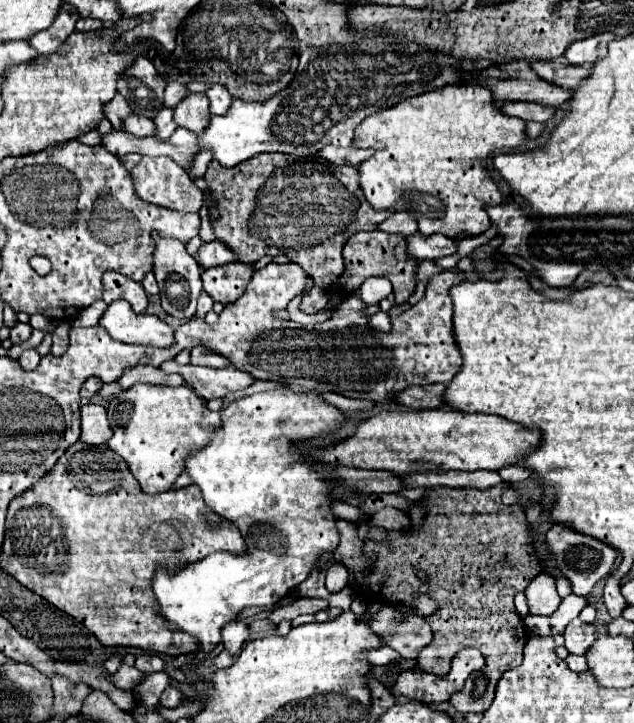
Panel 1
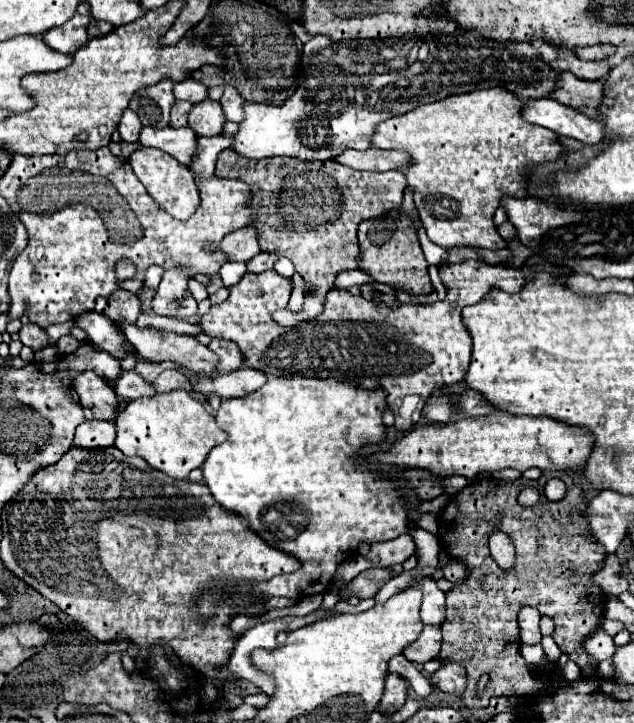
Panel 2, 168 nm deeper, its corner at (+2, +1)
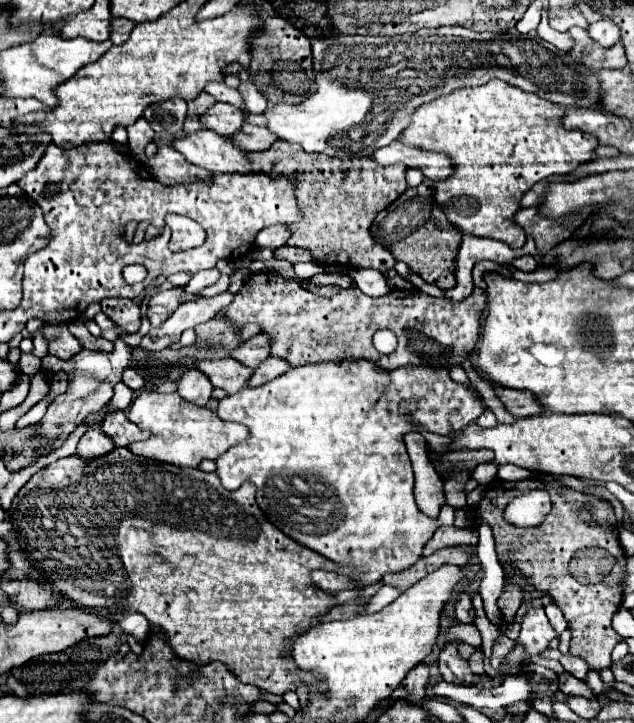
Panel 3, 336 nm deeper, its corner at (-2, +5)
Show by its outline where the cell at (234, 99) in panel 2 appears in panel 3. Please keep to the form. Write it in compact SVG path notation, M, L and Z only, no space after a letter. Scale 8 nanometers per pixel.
M243 81L239 87L243 99L245 99L245 107L249 113L265 113L269 107L267 97L251 83L251 81Z

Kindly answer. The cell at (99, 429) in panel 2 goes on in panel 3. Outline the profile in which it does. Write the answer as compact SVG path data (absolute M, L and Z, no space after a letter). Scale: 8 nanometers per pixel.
M89 429L77 443L77 455L85 461L111 453L111 449L115 449L113 441L101 429Z

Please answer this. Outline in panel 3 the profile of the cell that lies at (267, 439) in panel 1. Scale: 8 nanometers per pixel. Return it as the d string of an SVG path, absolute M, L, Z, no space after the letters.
M329 361L291 367L285 375L261 387L249 387L219 401L217 415L223 421L247 425L249 437L217 459L217 475L229 491L239 489L245 481L255 483L257 505L275 527L339 565L355 565L361 573L359 581L349 581L335 573L313 571L311 577L319 589L329 593L359 589L381 581L387 573L409 569L421 557L425 543L433 537L437 527L454 525L453 507L445 505L437 519L429 519L415 505L413 469L403 435L419 429L449 435L473 423L483 411L485 405L473 387L451 381L449 369L417 365L409 371L407 367L383 371L371 361Z

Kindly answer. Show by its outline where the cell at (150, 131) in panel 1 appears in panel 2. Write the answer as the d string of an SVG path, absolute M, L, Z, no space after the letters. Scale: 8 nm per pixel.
M141 127L139 141L145 147L155 147L173 155L183 165L187 165L195 155L195 133L189 127L181 127L181 129Z

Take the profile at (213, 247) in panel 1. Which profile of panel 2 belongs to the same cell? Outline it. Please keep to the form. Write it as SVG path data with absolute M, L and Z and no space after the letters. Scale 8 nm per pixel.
M251 227L227 233L219 243L219 249L227 255L227 261L249 261L261 249L257 243L257 231Z

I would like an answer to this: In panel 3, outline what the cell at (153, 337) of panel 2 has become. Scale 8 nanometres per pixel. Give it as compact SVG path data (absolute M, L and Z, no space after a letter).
M231 357L221 361L201 361L201 363L189 361L189 365L197 365L197 369L201 369L215 387L225 389L229 395L243 391L253 373L253 369L247 369L245 365L241 365Z

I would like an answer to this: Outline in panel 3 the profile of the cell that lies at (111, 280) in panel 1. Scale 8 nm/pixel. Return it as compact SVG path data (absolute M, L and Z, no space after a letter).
M103 299L101 301L103 313L117 323L125 333L137 333L141 325L141 311L139 305L131 299Z

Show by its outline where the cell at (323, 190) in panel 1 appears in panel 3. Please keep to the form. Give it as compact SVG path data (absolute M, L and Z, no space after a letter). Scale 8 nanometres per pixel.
M353 159L353 161L347 161L343 163L343 169L337 171L337 173L295 173L295 175L289 175L289 173L269 173L271 177L279 177L279 175L287 175L287 177L293 177L297 181L297 203L303 207L303 219L299 223L293 223L289 225L289 231L291 231L291 237L287 241L287 245L293 245L293 247L303 247L303 249L309 249L311 255L313 255L313 261L321 263L321 265L339 265L339 267L345 267L345 269L351 269L351 267L371 267L371 269L377 269L381 273L385 273L387 269L391 269L395 265L395 259L391 257L391 251L383 245L379 245L373 237L371 237L371 225L373 225L373 219L377 215L377 211L389 207L405 189L407 189L407 181L405 181L405 171L407 167L405 165L389 165L389 167L381 167L379 163L375 163L373 159Z

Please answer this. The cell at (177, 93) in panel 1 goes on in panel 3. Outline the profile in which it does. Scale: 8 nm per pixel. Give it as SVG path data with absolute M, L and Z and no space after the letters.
M207 83L205 91L207 91L209 95L213 95L217 101L229 103L229 105L239 107L241 111L245 111L245 109L243 109L243 97L239 97L239 91L237 91L237 89L227 87L225 83Z

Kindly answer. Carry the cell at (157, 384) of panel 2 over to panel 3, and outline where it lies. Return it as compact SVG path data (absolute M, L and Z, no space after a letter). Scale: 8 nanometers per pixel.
M189 369L179 381L179 395L189 401L189 403L195 403L199 407L205 407L211 399L211 393L213 393L213 385L209 381L207 375L203 375L199 369Z

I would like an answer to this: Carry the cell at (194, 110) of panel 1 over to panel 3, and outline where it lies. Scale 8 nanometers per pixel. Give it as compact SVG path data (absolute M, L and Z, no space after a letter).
M215 103L203 117L201 123L205 129L211 129L219 135L231 137L235 133L241 131L243 123L245 123L245 115L241 109L225 105L225 103Z

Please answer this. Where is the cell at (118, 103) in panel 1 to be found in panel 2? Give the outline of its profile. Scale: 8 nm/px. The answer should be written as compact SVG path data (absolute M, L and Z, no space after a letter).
M125 109L123 117L121 117L121 123L117 127L117 131L121 133L121 139L123 141L131 141L131 143L139 141L139 129L141 129L139 117L131 109Z

